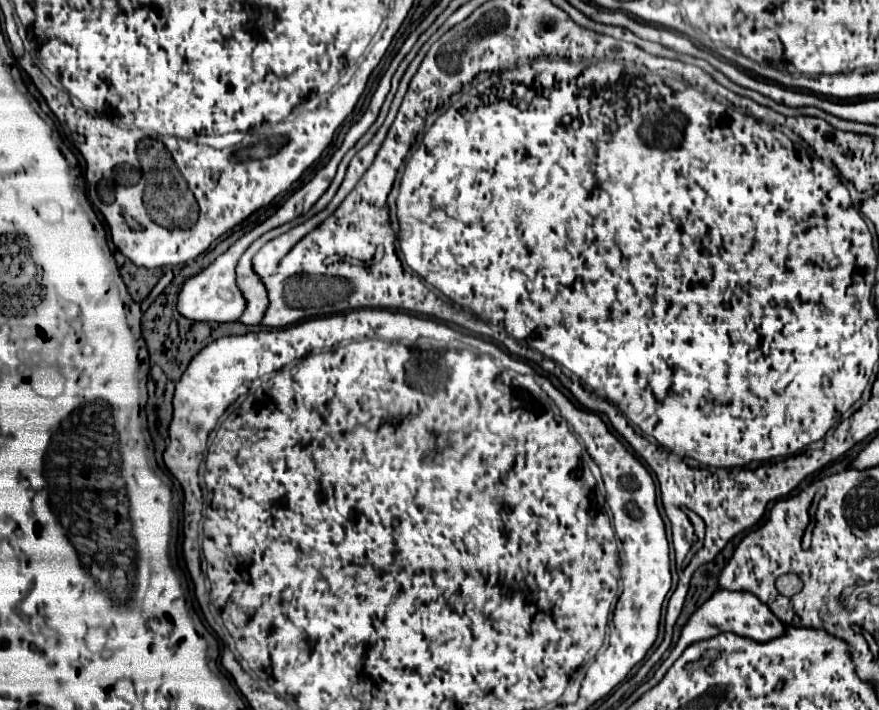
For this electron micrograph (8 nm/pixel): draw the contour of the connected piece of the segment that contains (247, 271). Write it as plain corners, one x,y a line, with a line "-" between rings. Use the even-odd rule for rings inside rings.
301,215
301,217
297,217
297,219
293,219
293,221
285,223
285,225
279,225
277,229
271,229
271,231
263,233
257,241
253,241
253,243
247,247
247,251
245,251
245,253
241,255
241,259
237,261
235,279
237,279
237,285
239,285
239,291
241,291
243,299
247,301
247,307
245,307
243,315
239,317
241,323
245,323
245,325
257,325
257,323
261,321
261,317
265,315
265,307
267,307
267,303
269,303
269,301
267,301
267,291
265,291
261,279
259,279
259,277
253,273
253,269
251,269
251,257
253,257
267,241
271,241
273,237
277,237
277,235
289,231
291,227
303,223
305,219
307,219
307,217

